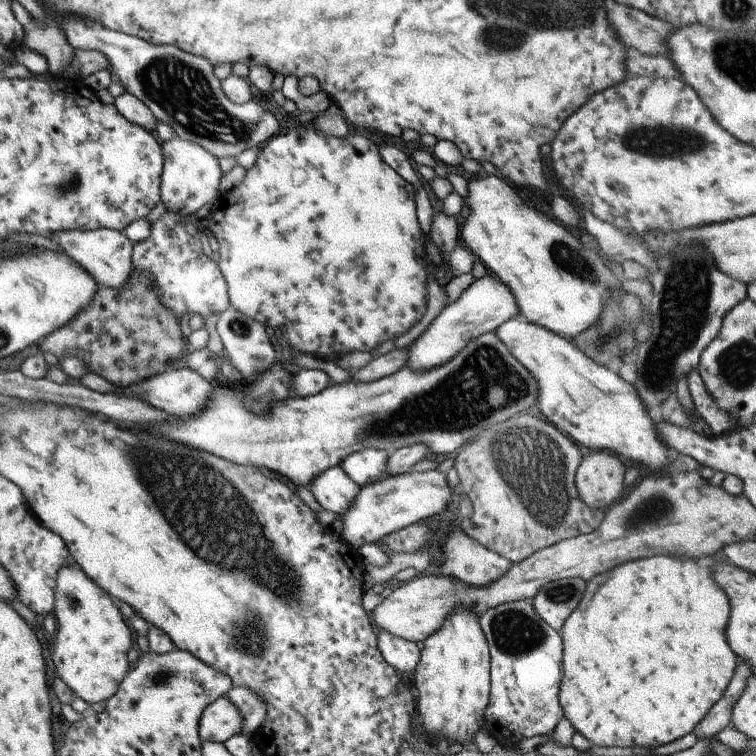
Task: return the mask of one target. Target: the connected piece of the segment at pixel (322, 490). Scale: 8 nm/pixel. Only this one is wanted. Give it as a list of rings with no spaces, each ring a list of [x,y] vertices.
[[[340,465],[323,471],[307,487],[323,509],[339,515],[348,510],[360,491],[360,486],[343,472]]]

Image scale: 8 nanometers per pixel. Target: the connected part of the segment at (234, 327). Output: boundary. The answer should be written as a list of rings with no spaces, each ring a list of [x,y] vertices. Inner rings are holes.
[[[231,306],[220,312],[215,326],[215,332],[220,336],[228,361],[241,373],[243,380],[253,378],[278,360],[265,334],[264,326]]]

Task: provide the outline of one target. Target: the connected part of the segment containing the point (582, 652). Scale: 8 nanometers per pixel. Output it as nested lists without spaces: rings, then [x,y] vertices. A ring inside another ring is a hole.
[[[663,555],[633,559],[614,566],[611,570],[599,573],[585,582],[584,591],[575,610],[563,621],[559,634],[562,640],[562,677],[557,698],[563,717],[595,746],[642,746],[651,749],[661,744],[673,742],[692,732],[702,716],[724,693],[734,673],[738,661],[736,654],[727,646],[724,630],[729,616],[729,603],[723,591],[710,577],[710,568],[705,561],[678,559]]]

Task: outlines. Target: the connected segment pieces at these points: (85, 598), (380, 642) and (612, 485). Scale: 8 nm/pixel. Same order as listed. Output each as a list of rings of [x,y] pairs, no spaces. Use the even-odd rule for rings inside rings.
[[[73,563],[60,566],[54,578],[52,616],[55,632],[51,640],[51,659],[57,677],[65,682],[74,696],[92,708],[95,702],[113,696],[126,675],[130,664],[125,654],[129,648],[134,648],[134,632],[123,621],[109,595]]]
[[[376,630],[377,648],[389,666],[401,672],[411,672],[420,657],[414,642],[391,635],[390,632]]]
[[[592,451],[574,472],[574,485],[581,500],[592,509],[602,509],[619,500],[623,492],[624,470],[616,453]]]

